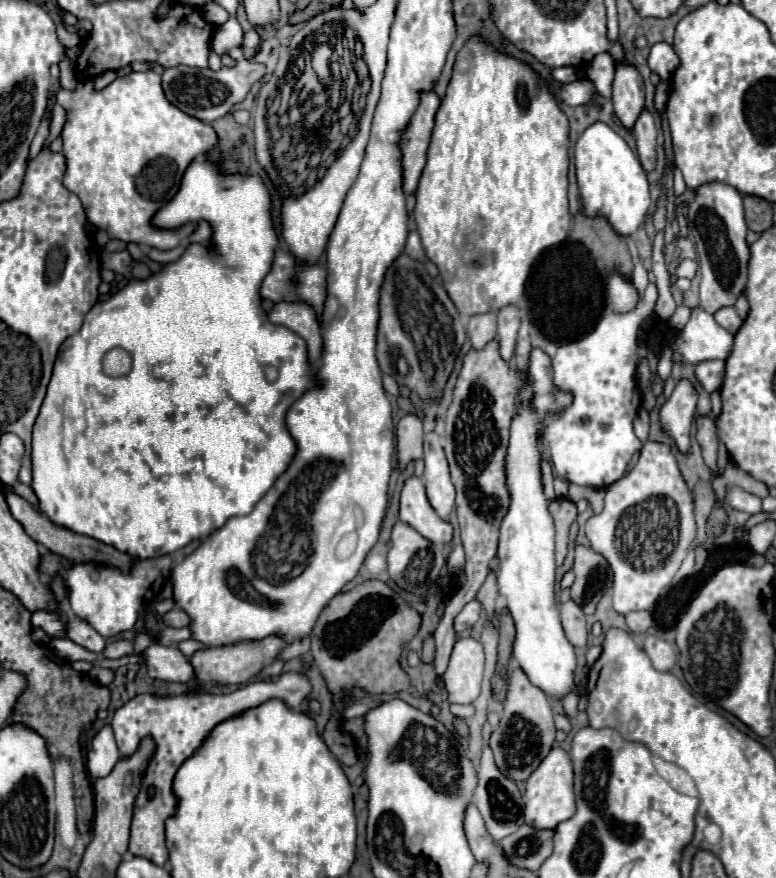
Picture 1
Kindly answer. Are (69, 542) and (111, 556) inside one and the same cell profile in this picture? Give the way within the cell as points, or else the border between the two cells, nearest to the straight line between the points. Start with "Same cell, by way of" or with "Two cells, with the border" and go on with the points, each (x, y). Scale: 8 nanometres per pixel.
Same cell, by way of (90, 551)

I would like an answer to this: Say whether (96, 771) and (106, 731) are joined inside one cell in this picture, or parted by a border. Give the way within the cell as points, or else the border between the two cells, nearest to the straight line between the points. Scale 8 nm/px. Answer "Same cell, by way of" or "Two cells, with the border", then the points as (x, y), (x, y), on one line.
Same cell, by way of (101, 751)

